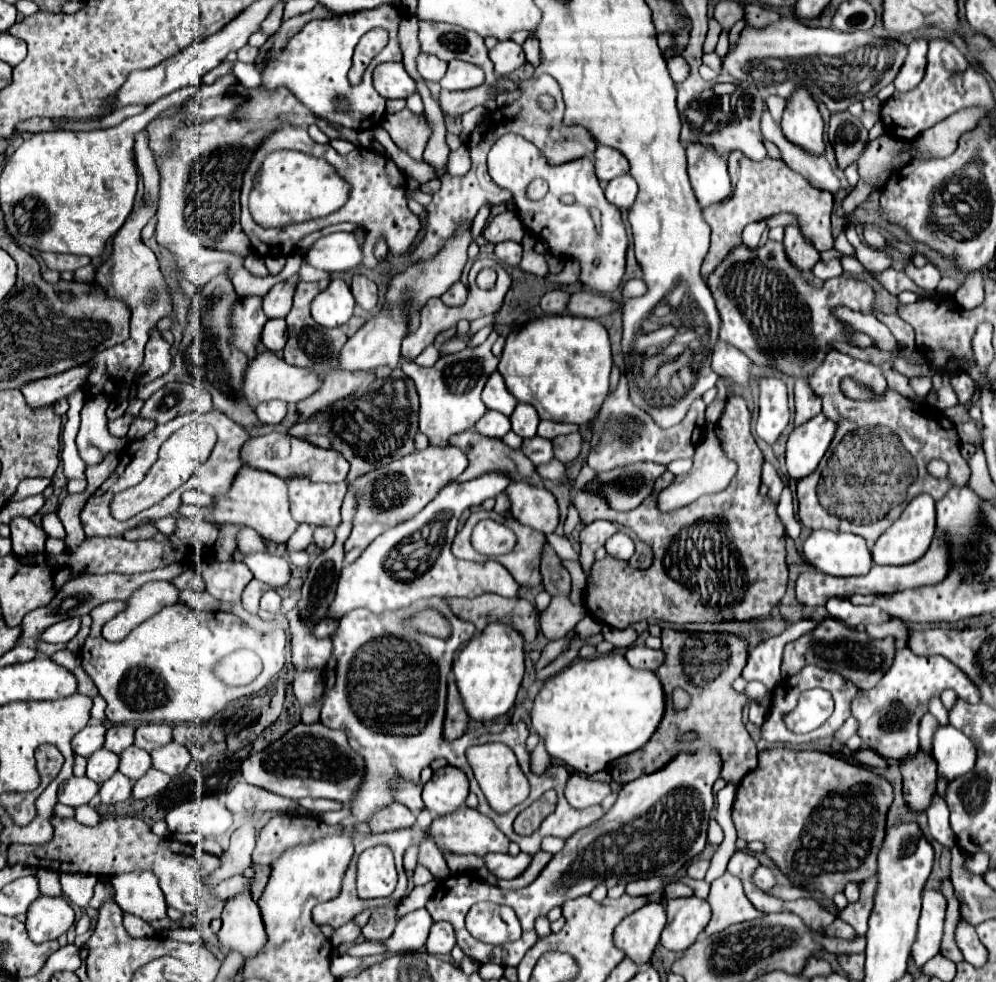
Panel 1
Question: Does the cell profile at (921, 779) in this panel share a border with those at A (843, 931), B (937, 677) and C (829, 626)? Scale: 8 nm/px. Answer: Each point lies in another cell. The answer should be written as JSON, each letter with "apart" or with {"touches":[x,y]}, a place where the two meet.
{"A":"apart","B":{"touches":[911,756]},"C":"apart"}

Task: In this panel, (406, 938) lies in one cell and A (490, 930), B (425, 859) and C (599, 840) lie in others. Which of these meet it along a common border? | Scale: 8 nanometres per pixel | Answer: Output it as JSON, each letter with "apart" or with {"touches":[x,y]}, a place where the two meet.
{"A":"apart","B":"apart","C":{"touches":[429,914]}}

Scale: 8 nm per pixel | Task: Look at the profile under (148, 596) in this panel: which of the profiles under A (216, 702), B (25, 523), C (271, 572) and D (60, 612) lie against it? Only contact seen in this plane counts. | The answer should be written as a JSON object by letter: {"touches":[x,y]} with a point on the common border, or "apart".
{"A":{"touches":[135,626]},"B":"apart","C":"apart","D":{"touches":[148,583]}}

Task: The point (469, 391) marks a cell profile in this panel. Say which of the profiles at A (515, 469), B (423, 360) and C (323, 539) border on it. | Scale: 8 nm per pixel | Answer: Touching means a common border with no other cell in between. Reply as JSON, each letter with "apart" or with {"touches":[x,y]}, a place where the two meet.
{"A":{"touches":[459,432]},"B":{"touches":[426,366]},"C":"apart"}

